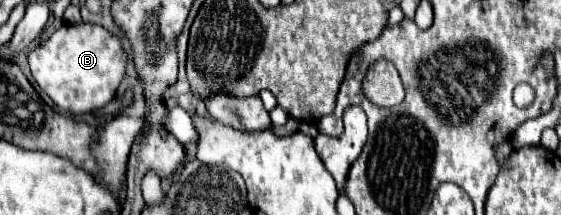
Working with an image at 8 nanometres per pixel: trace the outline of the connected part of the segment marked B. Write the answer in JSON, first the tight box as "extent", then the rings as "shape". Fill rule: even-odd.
{"extent":[28,23,126,115],"shape":[[[84,23],[80,27],[62,25],[50,39],[28,51],[28,63],[34,81],[40,89],[64,111],[74,115],[90,113],[114,99],[124,77],[126,55],[120,41],[98,25]]]}

